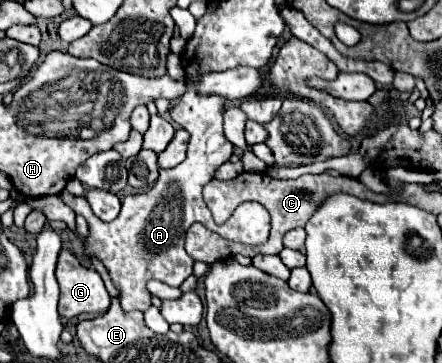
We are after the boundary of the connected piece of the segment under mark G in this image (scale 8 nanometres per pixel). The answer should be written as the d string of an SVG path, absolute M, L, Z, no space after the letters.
M62 249L58 255L56 279L60 285L60 305L62 317L72 319L80 313L106 313L110 307L110 295L102 283L102 277L84 267L74 253Z

